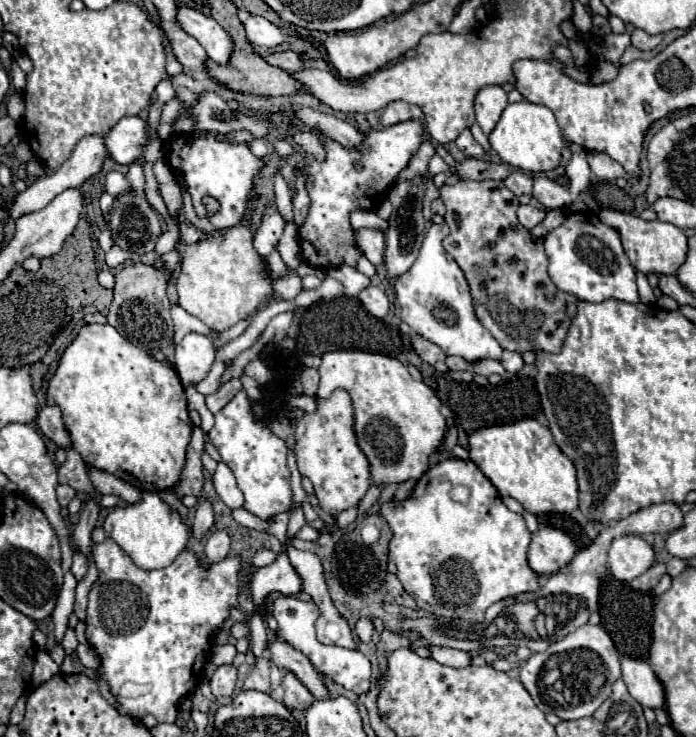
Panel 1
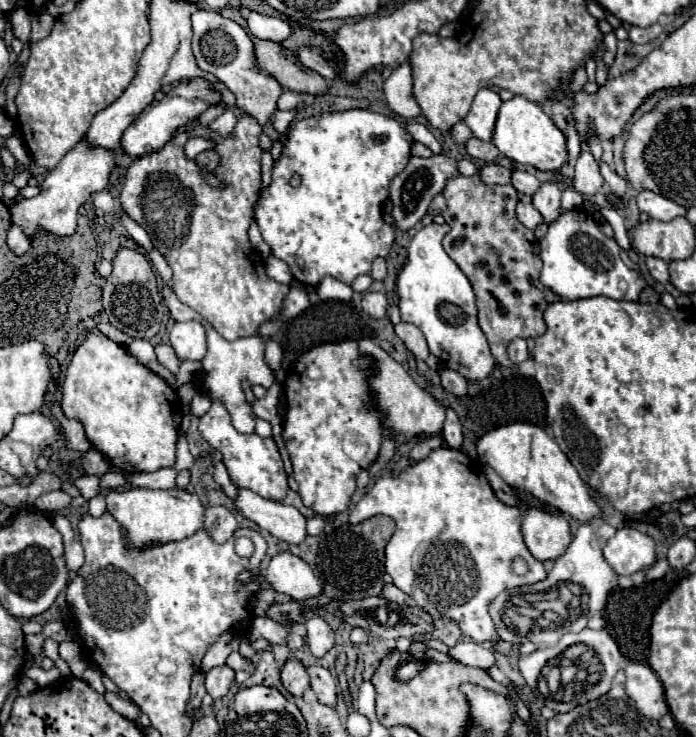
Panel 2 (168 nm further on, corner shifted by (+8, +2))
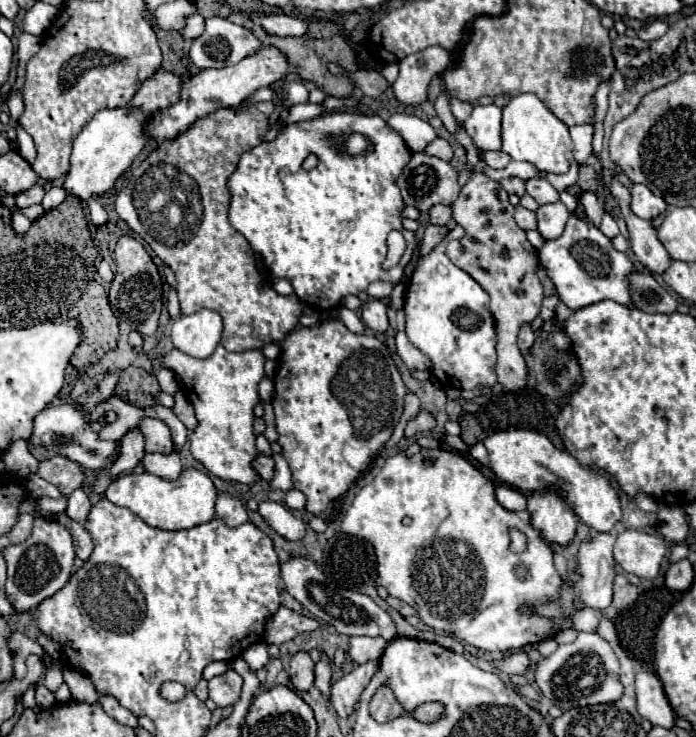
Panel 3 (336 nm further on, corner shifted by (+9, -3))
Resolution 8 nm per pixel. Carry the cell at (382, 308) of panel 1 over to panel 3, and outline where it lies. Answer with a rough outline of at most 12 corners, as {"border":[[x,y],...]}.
{"border":[[368,299],[360,307],[364,325],[386,331],[386,303]]}

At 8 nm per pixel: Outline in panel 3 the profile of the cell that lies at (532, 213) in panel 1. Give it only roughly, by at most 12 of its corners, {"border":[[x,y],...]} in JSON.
{"border":[[516,205],[514,219],[520,229],[536,229],[536,213]]}

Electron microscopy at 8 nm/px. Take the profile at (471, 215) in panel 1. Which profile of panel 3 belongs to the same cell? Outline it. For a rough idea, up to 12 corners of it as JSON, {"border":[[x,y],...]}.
{"border":[[476,173],[452,203],[448,259],[490,295],[498,383],[526,385],[516,345],[542,307],[536,249],[508,193]]}

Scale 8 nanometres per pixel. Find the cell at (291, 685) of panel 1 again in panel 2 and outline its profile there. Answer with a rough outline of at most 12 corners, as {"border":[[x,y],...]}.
{"border":[[289,658],[281,680],[291,696],[303,696],[309,688],[305,666]]}

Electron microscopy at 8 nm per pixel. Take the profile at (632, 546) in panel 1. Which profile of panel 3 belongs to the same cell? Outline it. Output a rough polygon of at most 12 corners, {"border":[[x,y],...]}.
{"border":[[622,531],[614,559],[642,579],[660,573],[666,545],[642,531]]}

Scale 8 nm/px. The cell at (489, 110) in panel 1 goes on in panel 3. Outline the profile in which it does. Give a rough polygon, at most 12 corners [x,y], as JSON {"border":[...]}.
{"border":[[476,105],[464,123],[478,149],[500,149],[502,109]]}

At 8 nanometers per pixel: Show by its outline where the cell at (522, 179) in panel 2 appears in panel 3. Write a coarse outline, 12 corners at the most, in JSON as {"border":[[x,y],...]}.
{"border":[[544,177],[524,181],[526,193],[540,205],[558,201]]}

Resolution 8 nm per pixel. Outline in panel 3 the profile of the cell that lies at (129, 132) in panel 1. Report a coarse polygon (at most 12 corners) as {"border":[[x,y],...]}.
{"border":[[266,47],[234,67],[184,81],[178,103],[150,121],[150,139],[172,141],[198,119],[238,107],[290,71]]}

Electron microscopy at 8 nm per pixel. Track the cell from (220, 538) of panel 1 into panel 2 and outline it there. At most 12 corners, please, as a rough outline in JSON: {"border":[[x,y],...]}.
{"border":[[207,506],[205,530],[227,542],[237,520],[225,506]]}

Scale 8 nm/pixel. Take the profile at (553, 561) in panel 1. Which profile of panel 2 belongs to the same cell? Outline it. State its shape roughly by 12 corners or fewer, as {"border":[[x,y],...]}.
{"border":[[531,506],[523,516],[529,552],[559,558],[573,534],[563,514]]}

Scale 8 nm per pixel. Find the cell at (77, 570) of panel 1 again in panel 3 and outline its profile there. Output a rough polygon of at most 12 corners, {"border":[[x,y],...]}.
{"border":[[66,513],[56,521],[64,525],[74,541],[76,557],[86,561],[92,553],[92,537],[82,523]]}

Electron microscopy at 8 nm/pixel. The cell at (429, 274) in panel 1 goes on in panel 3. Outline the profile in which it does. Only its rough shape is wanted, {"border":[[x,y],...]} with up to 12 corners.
{"border":[[418,255],[406,335],[446,387],[496,385],[486,291],[446,257]]}

